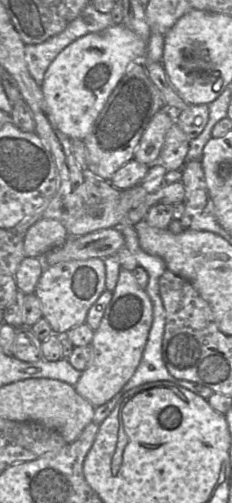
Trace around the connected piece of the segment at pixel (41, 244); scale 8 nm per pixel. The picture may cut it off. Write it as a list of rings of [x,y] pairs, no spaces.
[[[42,219],[33,224],[24,237],[26,257],[41,258],[50,250],[63,245],[68,239],[64,225],[56,219]]]

